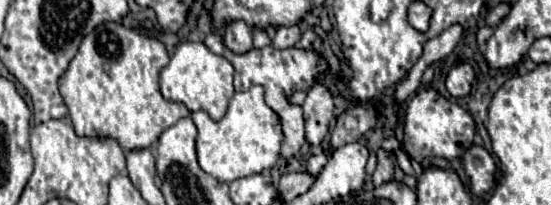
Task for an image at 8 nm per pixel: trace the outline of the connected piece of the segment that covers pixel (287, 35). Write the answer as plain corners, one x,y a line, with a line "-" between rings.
298,25
278,27
278,29
276,29
276,35
274,35
274,39
272,39
272,45
274,45
276,49
288,49
288,47
294,47
298,39
300,39
300,29
298,29

